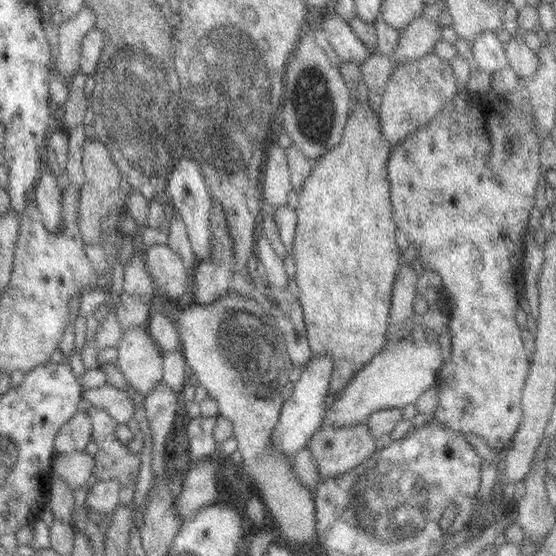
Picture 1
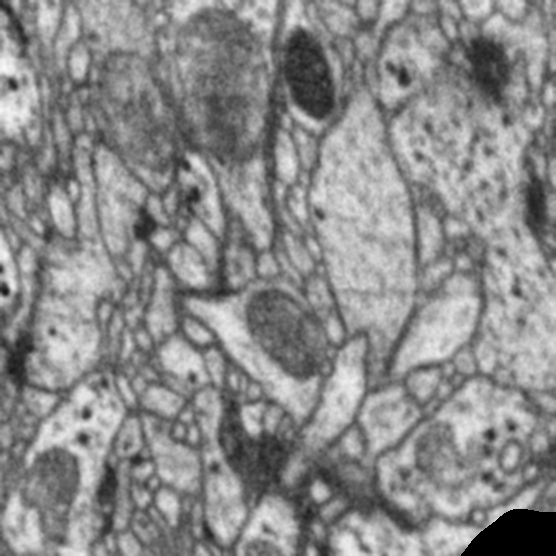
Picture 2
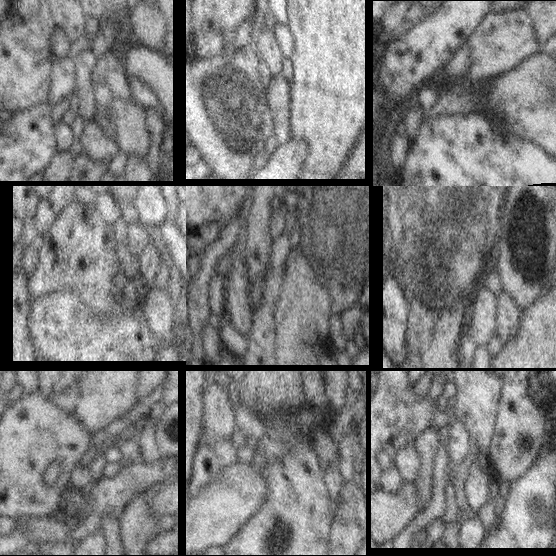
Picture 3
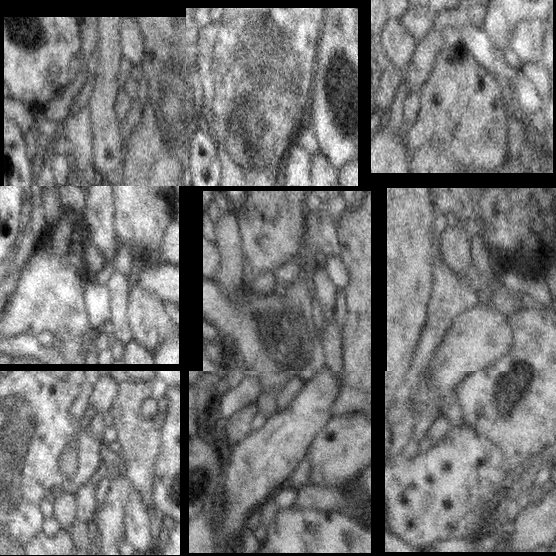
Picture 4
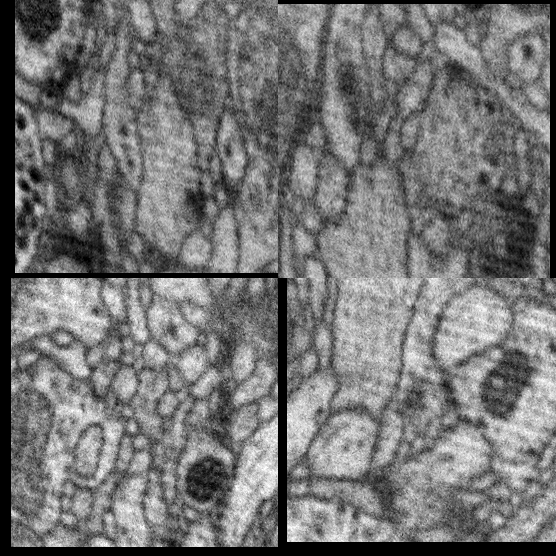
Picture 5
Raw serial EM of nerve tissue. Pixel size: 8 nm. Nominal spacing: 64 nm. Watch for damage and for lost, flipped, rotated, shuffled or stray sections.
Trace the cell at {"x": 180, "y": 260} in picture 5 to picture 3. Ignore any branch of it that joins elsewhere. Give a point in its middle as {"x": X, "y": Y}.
{"x": 145, "y": 20}

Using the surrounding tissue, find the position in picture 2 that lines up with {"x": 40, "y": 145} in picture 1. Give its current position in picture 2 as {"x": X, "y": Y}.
{"x": 45, "y": 160}

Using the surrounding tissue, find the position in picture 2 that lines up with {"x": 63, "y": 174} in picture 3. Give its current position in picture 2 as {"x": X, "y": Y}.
{"x": 139, "y": 435}

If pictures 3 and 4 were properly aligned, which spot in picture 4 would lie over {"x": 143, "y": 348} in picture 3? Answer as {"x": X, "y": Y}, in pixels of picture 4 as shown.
{"x": 544, "y": 201}

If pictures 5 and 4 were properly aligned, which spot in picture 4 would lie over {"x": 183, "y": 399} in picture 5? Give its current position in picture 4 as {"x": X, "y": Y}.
{"x": 166, "y": 406}

